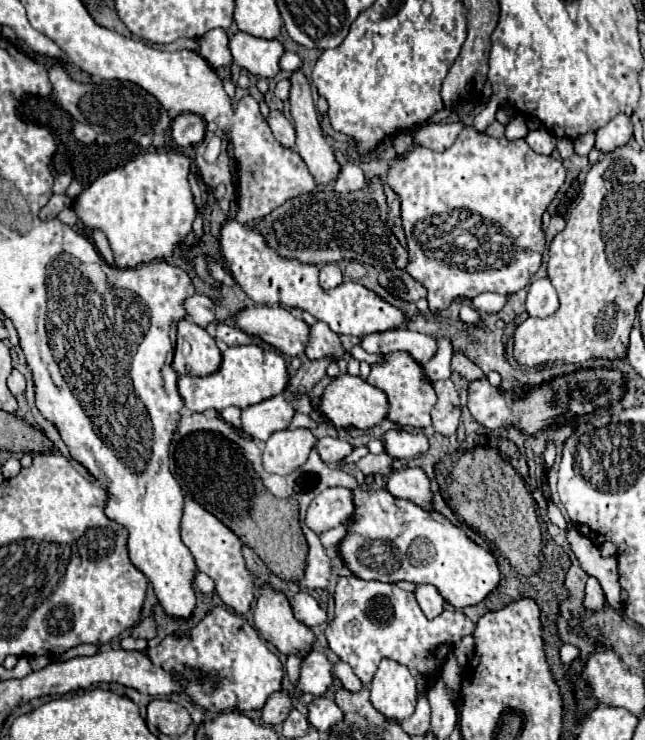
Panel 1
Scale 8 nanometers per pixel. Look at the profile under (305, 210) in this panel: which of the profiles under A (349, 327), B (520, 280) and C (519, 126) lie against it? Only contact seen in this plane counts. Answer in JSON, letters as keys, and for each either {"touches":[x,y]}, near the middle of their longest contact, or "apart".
{"A":{"touches":[285,256]},"B":{"touches":[408,257]},"C":"apart"}

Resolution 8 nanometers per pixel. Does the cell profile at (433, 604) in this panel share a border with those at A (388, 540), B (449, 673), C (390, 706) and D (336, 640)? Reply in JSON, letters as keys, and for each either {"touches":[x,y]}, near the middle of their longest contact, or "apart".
{"A":{"touches":[435,587]},"B":"apart","C":"apart","D":{"touches":[422,611]}}

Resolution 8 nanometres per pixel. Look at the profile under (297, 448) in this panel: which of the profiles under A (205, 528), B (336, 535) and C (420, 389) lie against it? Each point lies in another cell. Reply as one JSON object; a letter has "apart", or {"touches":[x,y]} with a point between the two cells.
{"A":"apart","B":"apart","C":"apart"}

